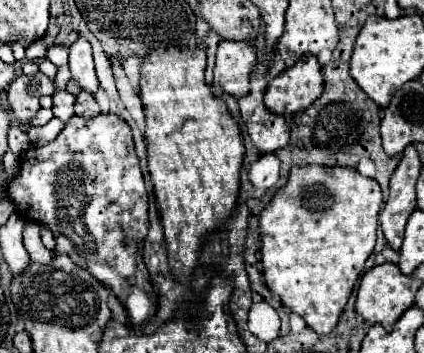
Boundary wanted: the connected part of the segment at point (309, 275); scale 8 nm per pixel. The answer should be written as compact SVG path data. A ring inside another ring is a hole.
M294 166L288 184L276 192L272 202L260 214L262 236L262 264L264 278L270 292L278 294L294 314L302 316L316 334L330 334L354 290L364 262L374 250L378 214L382 210L382 192L376 180L362 176L352 168L342 166ZM320 196L322 208L310 208L310 200Z

